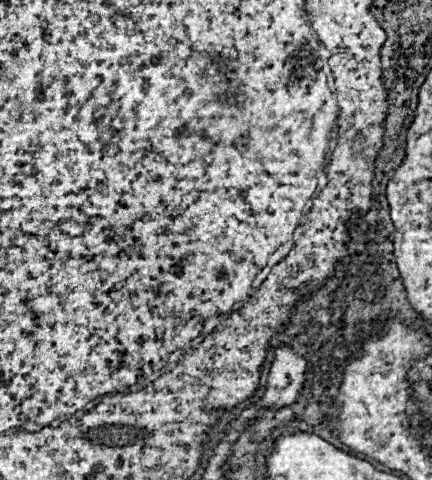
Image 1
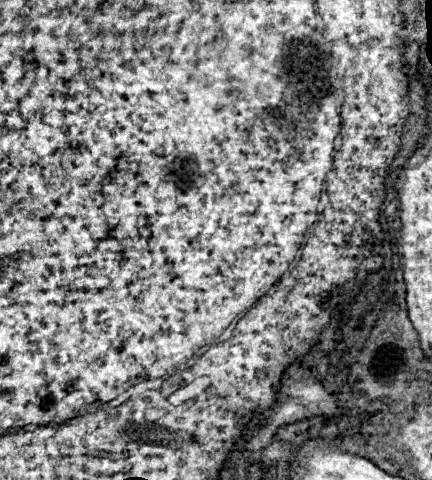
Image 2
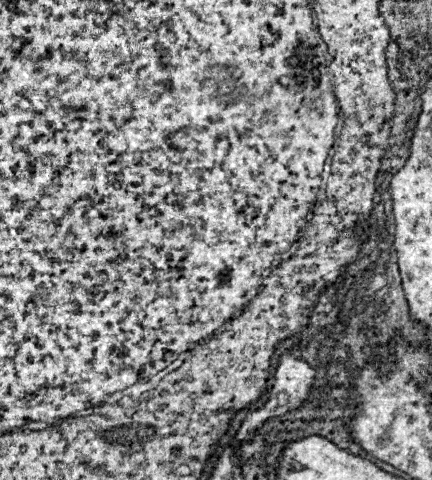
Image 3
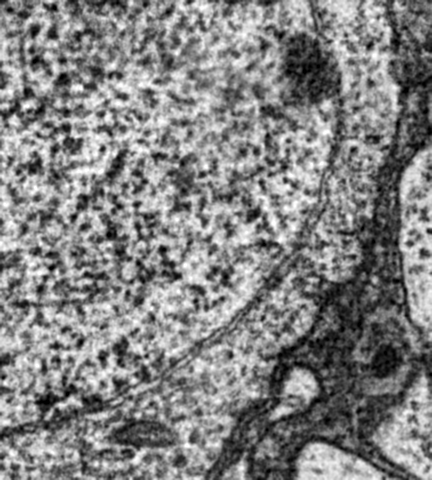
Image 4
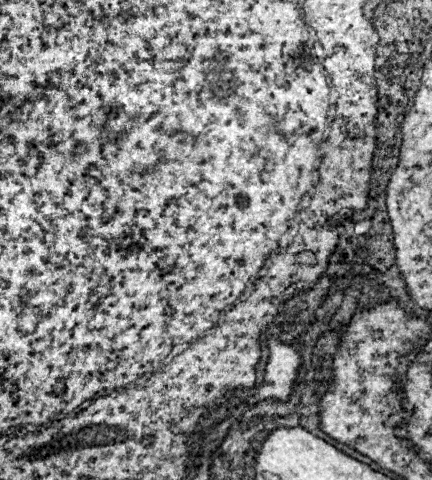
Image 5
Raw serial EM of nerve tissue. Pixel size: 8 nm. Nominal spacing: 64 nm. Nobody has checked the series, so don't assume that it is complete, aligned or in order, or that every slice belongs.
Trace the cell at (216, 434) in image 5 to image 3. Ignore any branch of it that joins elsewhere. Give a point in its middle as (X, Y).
(293, 384)

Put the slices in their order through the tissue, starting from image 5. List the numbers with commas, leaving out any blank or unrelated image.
5, 1, 3, 4, 2

